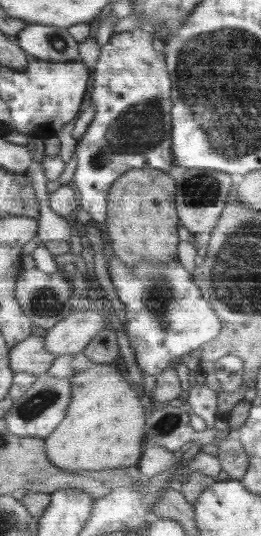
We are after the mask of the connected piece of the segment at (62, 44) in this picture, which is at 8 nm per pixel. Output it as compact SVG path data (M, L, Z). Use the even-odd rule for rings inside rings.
M31 24L32 26L27 26L26 30L17 35L19 44L30 55L56 62L81 60L81 43L72 36L69 28Z

